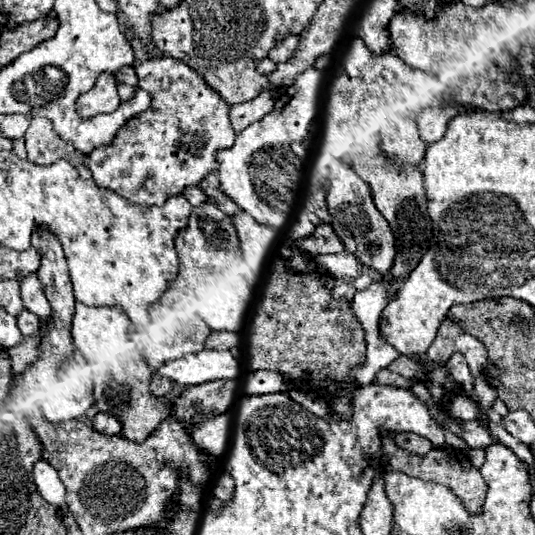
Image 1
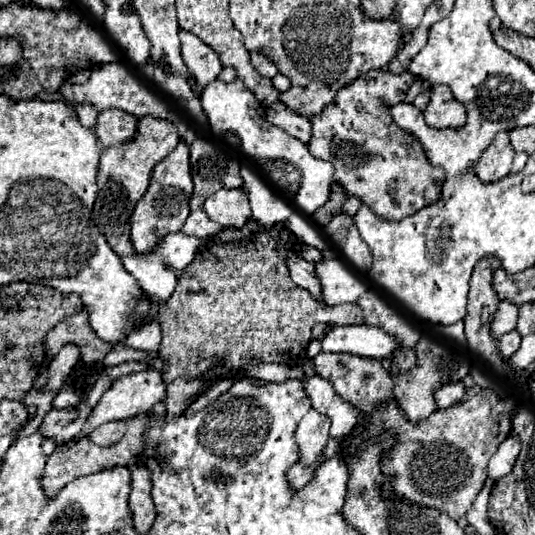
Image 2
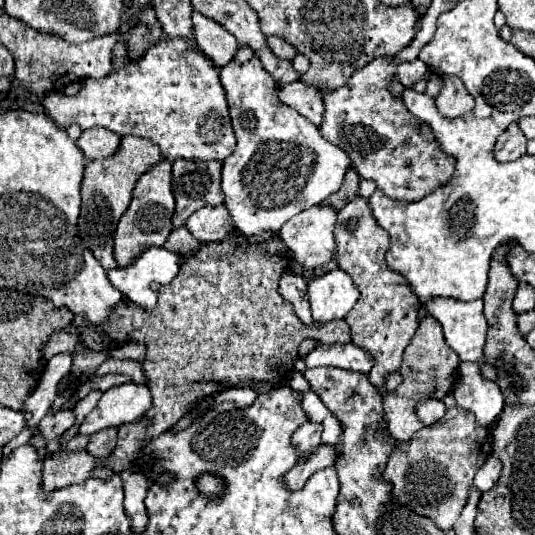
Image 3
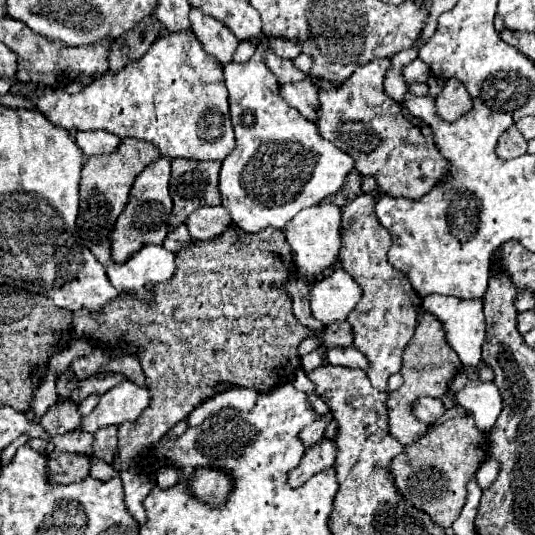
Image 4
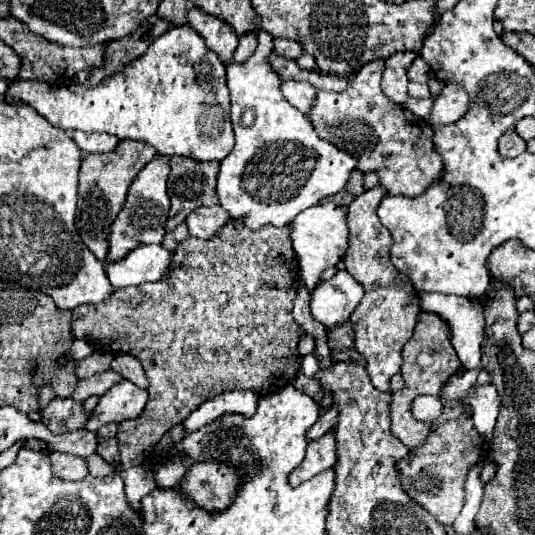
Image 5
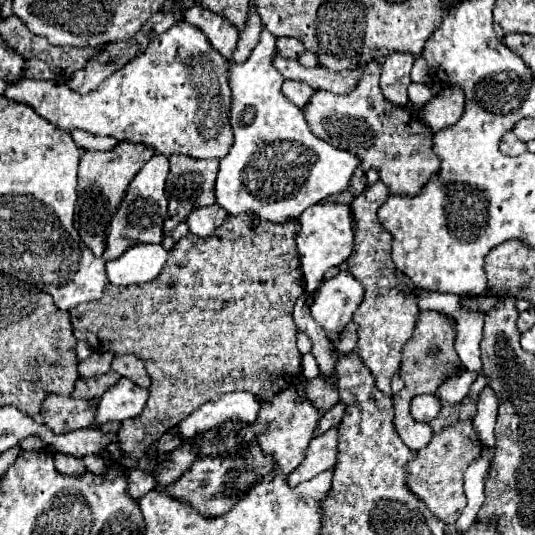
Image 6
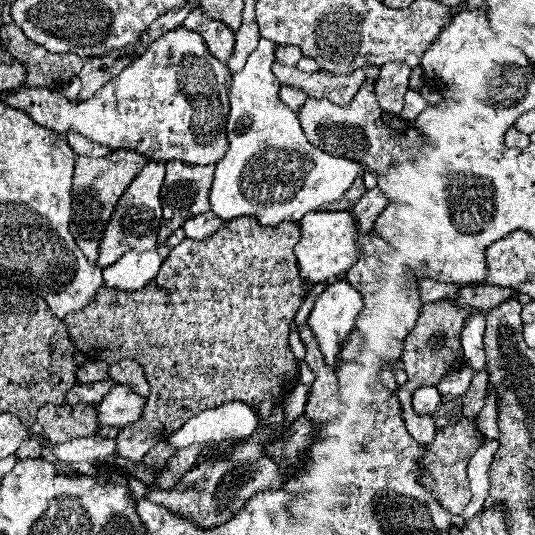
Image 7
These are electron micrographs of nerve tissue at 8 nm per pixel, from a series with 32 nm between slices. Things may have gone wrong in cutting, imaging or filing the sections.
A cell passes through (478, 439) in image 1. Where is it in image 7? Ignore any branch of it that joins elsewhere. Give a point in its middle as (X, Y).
(61, 424)

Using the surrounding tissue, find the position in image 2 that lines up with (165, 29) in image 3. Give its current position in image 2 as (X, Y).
(150, 45)

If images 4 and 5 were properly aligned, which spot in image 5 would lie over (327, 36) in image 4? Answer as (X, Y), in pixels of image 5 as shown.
(327, 36)

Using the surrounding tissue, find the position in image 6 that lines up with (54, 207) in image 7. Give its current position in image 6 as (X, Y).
(58, 199)

